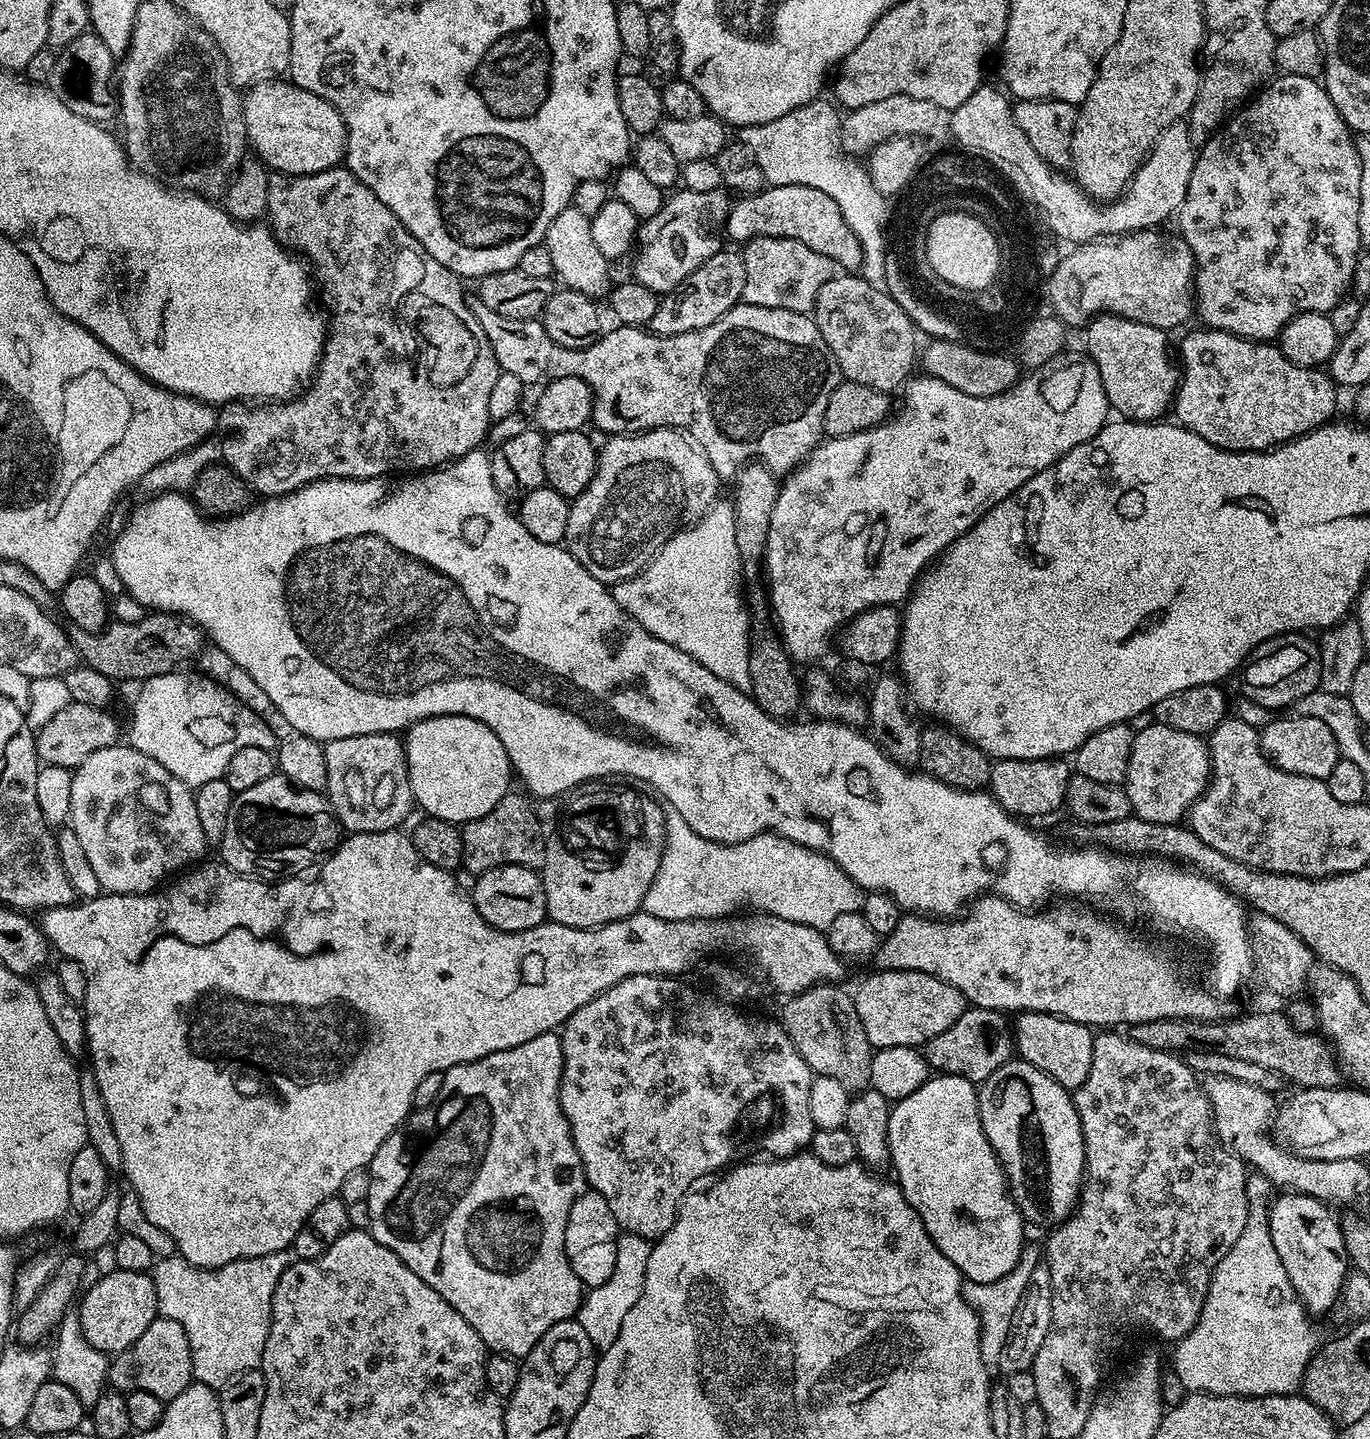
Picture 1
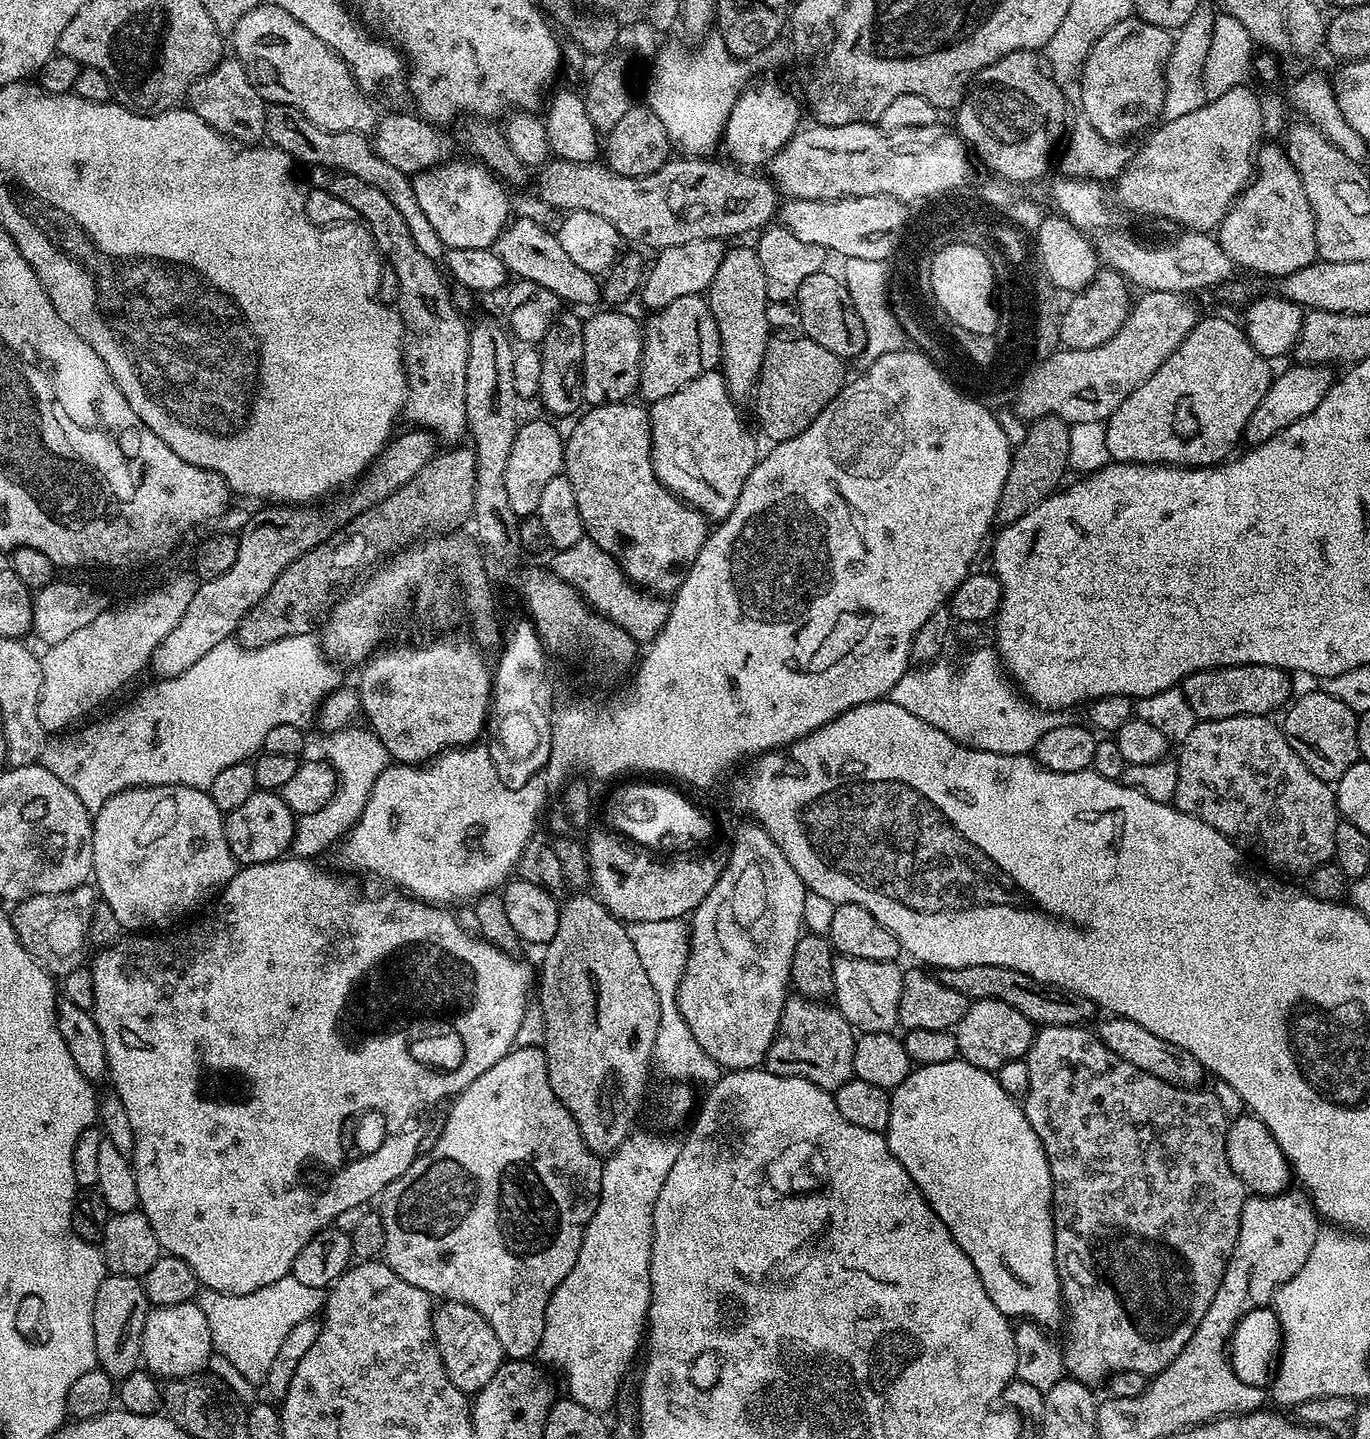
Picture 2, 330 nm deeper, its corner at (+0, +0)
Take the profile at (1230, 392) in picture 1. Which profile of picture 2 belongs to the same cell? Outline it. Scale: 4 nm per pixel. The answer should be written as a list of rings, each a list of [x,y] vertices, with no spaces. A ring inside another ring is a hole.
[[[1220,316],[1197,319],[1194,330],[1190,330],[1174,354],[1108,417],[1105,434],[1111,459],[1122,464],[1166,464],[1181,468],[1207,468],[1227,461],[1237,451],[1236,443],[1244,440],[1246,422],[1250,422],[1250,414],[1258,410],[1258,402],[1262,402],[1273,382],[1272,368],[1273,365],[1250,346],[1248,336],[1237,321],[1235,324]]]

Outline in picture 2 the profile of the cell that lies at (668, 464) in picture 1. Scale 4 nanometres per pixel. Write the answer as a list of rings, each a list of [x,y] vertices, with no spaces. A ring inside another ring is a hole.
[[[719,371],[703,372],[694,382],[682,386],[674,394],[655,401],[651,405],[652,418],[652,465],[658,482],[673,496],[680,497],[686,504],[703,512],[709,521],[724,520],[734,510],[750,470],[754,470],[758,459],[756,440],[748,433],[744,420],[740,417],[737,401],[728,393],[728,381]]]

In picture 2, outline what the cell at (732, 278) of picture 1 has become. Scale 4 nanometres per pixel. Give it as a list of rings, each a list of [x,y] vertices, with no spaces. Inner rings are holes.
[[[851,196],[845,200],[793,200],[785,199],[778,208],[778,224],[779,227],[790,230],[790,234],[794,234],[794,238],[799,238],[801,242],[814,242],[814,246],[822,246],[829,253],[837,252],[840,258],[849,260],[850,258],[862,258],[863,260],[882,260],[887,261],[889,257],[895,253],[896,247],[896,232],[900,227],[900,222],[903,220],[903,213],[899,204],[894,204],[889,200],[872,200],[869,196]]]

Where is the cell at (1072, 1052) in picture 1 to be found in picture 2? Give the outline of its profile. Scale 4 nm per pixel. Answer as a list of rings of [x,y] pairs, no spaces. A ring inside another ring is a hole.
[[[974,1000],[969,1003],[966,1014],[956,1023],[956,1050],[959,1059],[986,1071],[995,1073],[1007,1060],[1024,1060],[1032,1049],[1034,1025],[1014,1006],[997,1000]]]

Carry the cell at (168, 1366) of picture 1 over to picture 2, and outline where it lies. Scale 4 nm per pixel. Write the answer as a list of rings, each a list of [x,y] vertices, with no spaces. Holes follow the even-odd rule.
[[[199,1303],[153,1307],[149,1311],[142,1330],[140,1359],[152,1376],[164,1382],[182,1376],[195,1376],[213,1352],[210,1328],[206,1326],[206,1316],[202,1314]]]

